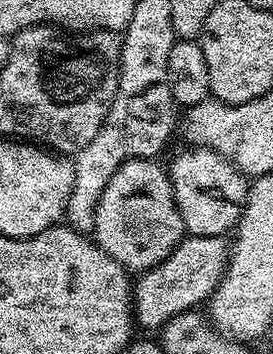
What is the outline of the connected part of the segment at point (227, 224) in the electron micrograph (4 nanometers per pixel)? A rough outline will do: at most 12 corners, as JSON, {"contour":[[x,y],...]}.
{"contour":[[206,146],[168,165],[183,227],[226,236],[242,219],[247,179]]}

